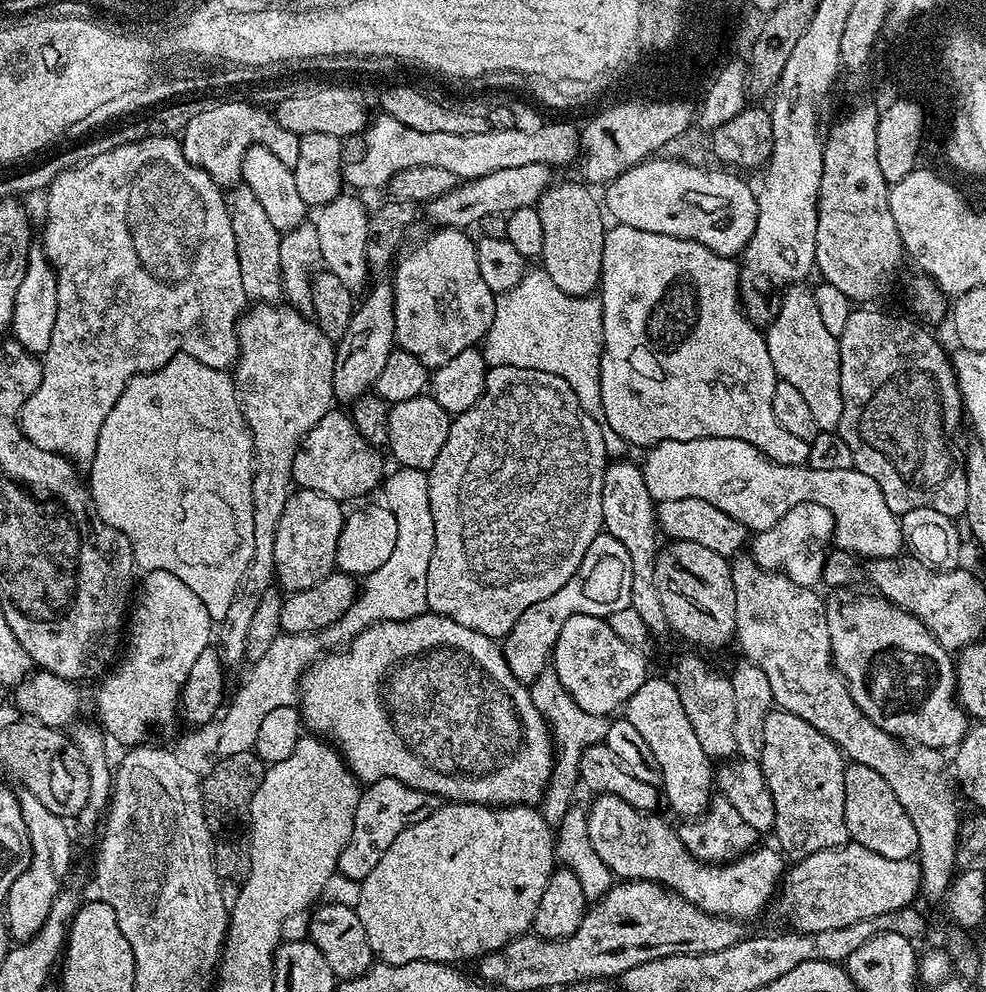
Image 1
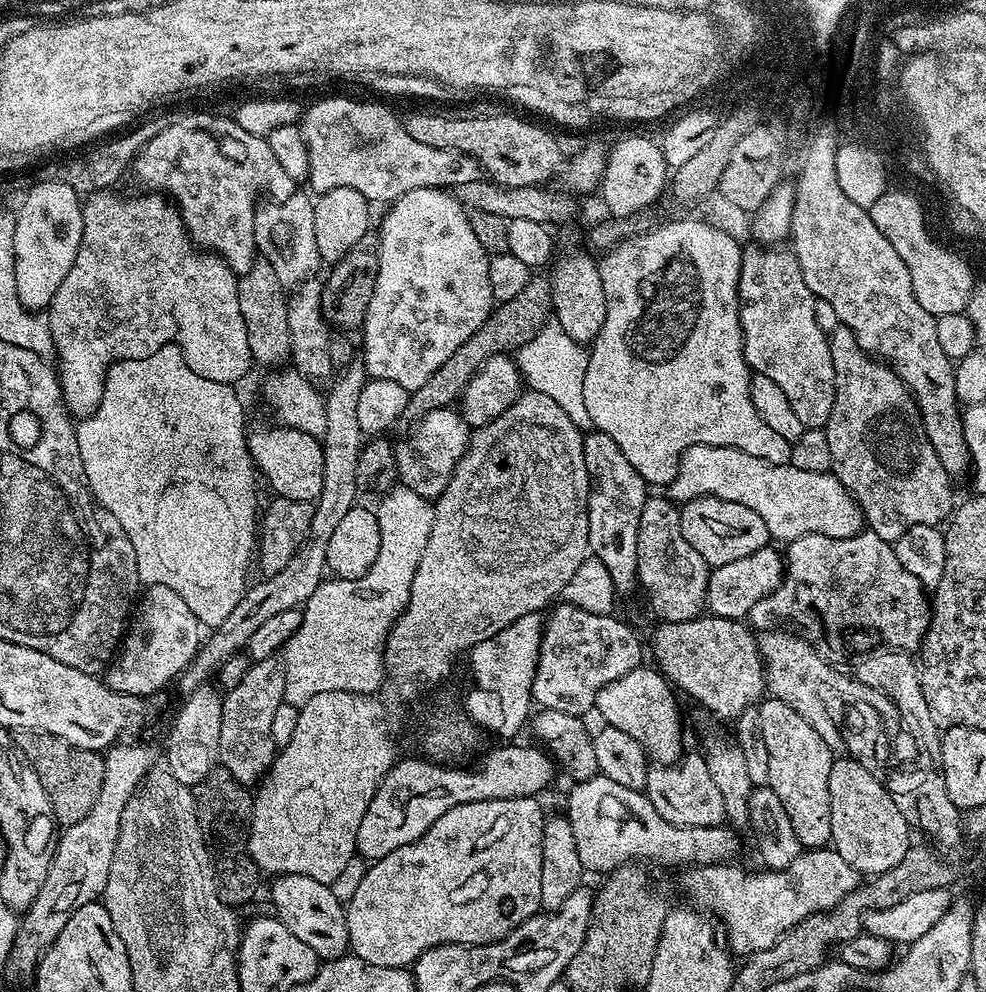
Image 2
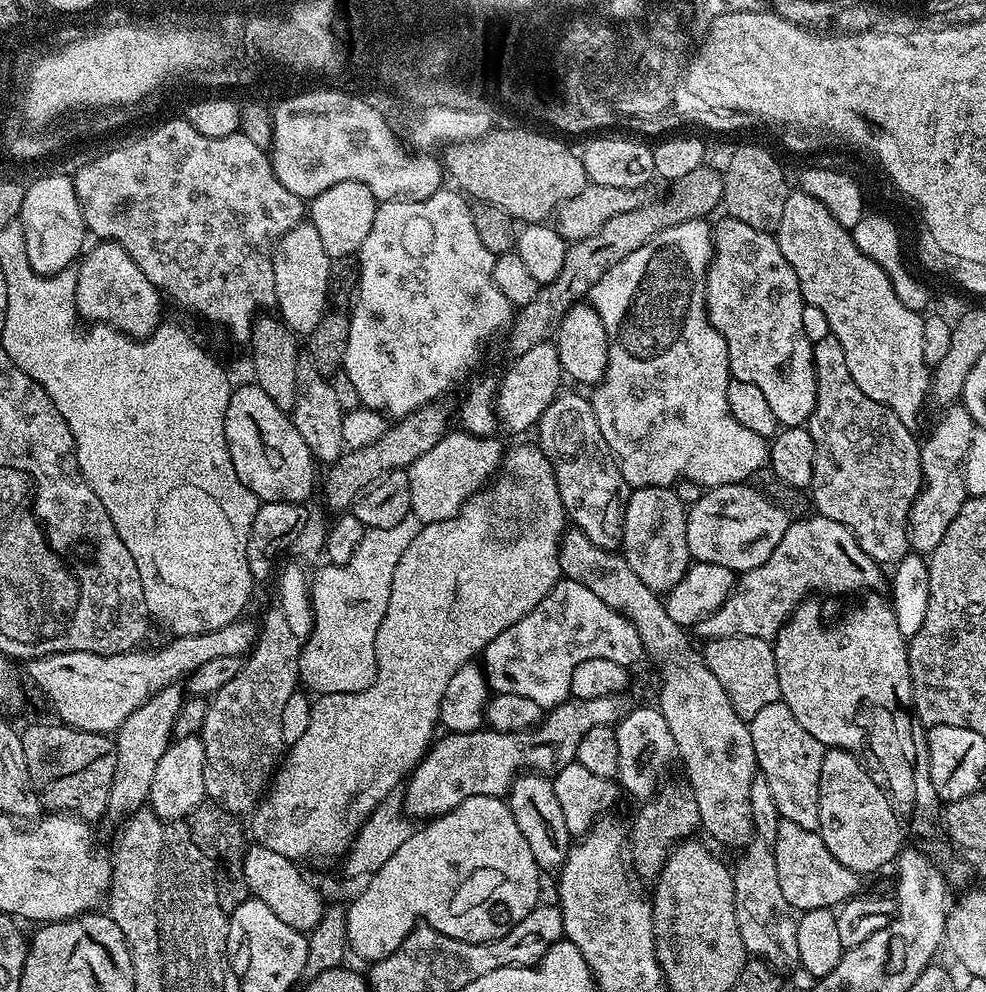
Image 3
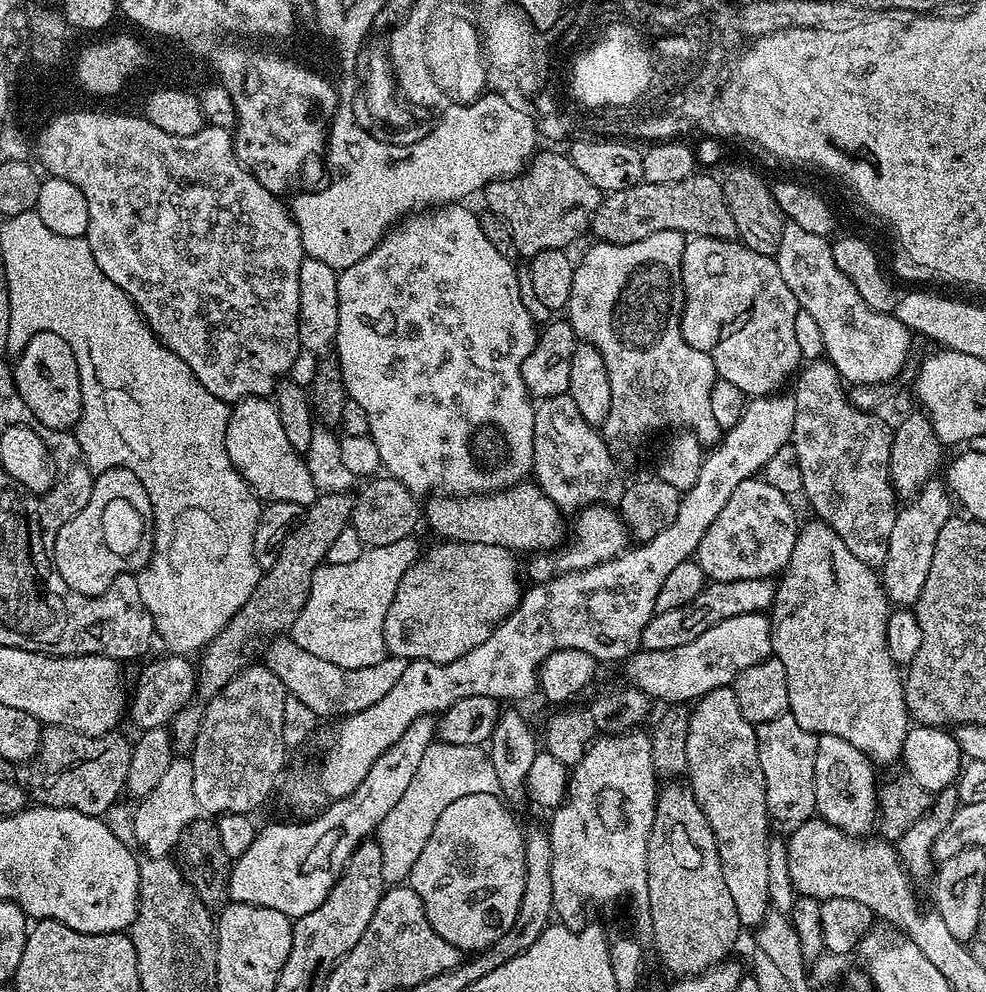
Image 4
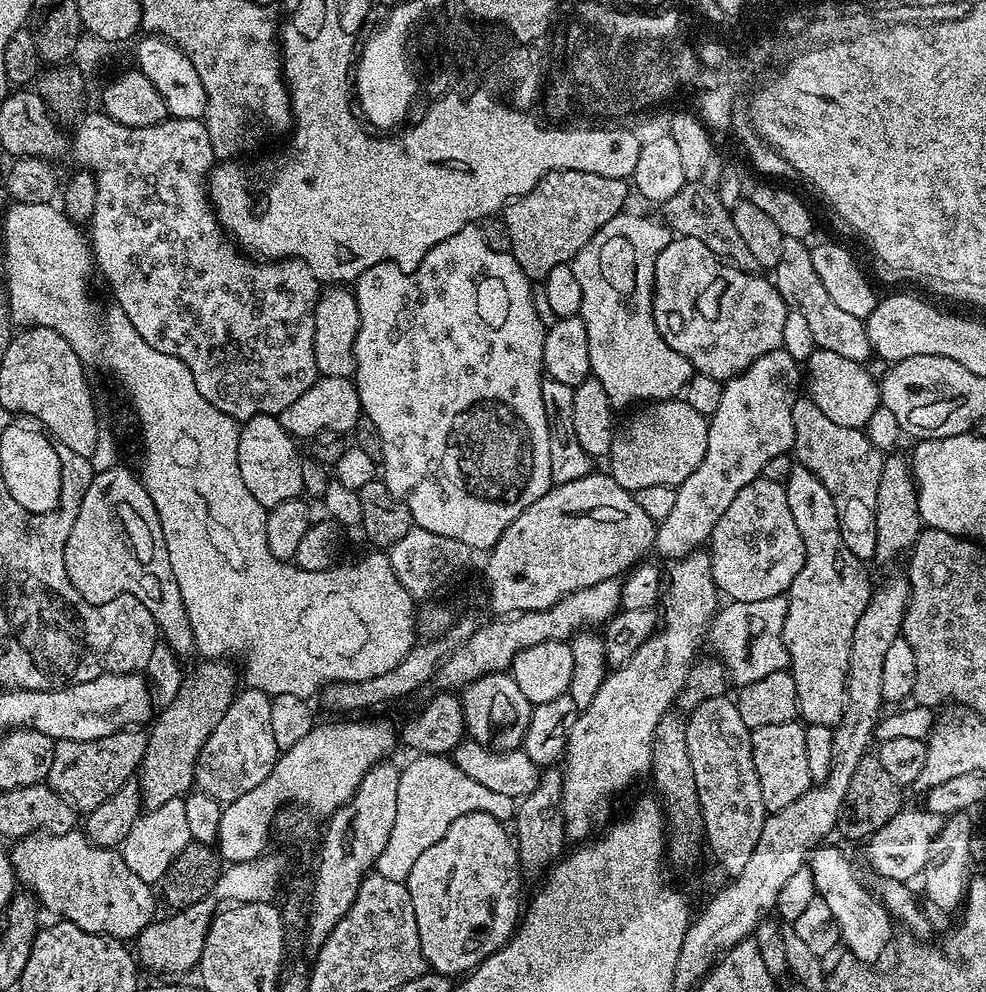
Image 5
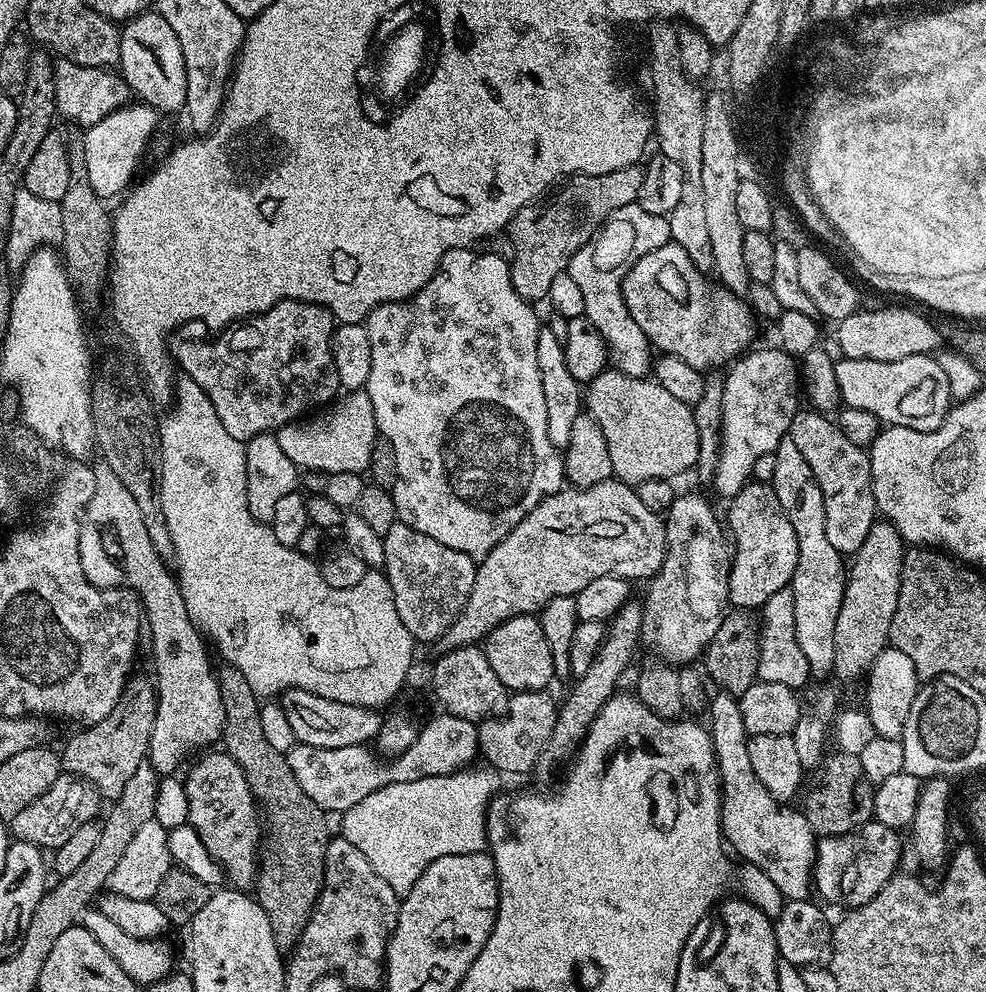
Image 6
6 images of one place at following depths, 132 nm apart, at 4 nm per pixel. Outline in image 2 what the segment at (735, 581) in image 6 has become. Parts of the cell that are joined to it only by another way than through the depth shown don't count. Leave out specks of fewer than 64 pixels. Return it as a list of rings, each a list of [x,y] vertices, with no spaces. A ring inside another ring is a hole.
[[[699,496],[680,508],[680,525],[682,538],[686,538],[712,568],[726,566],[726,562],[738,562],[738,558],[746,558],[746,554],[754,554],[754,550],[762,550],[770,544],[766,522],[762,522],[750,506],[742,506],[742,502]]]

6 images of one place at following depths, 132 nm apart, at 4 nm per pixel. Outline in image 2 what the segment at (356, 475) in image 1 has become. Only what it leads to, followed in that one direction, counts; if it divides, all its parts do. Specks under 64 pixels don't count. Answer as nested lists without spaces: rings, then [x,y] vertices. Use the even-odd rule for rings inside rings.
[[[275,426],[276,428],[256,428],[248,432],[248,449],[252,463],[259,475],[273,488],[273,493],[291,500],[314,502],[322,491],[324,473],[324,446],[317,437],[302,430]]]

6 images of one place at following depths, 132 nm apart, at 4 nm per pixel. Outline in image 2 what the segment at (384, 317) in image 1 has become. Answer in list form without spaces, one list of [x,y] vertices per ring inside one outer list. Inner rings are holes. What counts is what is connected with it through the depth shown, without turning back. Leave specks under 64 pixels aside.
[[[353,362],[343,369],[331,381],[332,389],[326,392],[324,399],[324,409],[326,410],[326,434],[322,437],[324,446],[324,473],[322,474],[322,491],[320,497],[314,501],[312,509],[312,518],[310,520],[310,530],[306,532],[306,538],[298,546],[298,550],[290,558],[290,562],[286,562],[286,566],[282,566],[282,570],[278,570],[278,574],[273,576],[265,576],[257,579],[257,584],[253,583],[251,587],[244,593],[244,597],[238,602],[238,606],[234,606],[234,610],[230,610],[230,618],[226,618],[226,622],[222,622],[211,633],[212,636],[207,637],[206,643],[196,653],[196,657],[188,663],[187,668],[180,673],[178,677],[178,685],[180,684],[181,693],[187,694],[194,691],[200,684],[209,681],[213,674],[216,674],[222,666],[222,662],[226,662],[226,658],[230,658],[236,652],[247,649],[250,637],[255,634],[265,622],[274,615],[282,614],[282,610],[290,610],[291,608],[300,608],[304,606],[314,594],[318,586],[326,579],[326,573],[329,571],[326,560],[326,550],[329,549],[330,537],[333,531],[337,529],[338,522],[341,521],[350,510],[358,504],[358,458],[360,450],[366,443],[366,437],[363,430],[358,426],[358,397],[361,396],[365,384],[368,383],[370,377],[364,370],[363,363]]]

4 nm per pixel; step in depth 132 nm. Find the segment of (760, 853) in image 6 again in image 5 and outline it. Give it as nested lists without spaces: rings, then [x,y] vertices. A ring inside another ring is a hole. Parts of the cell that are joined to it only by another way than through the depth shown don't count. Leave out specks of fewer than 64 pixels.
[[[817,846],[810,853],[817,897],[824,900],[826,906],[830,906],[830,914],[834,914],[834,922],[838,922],[843,947],[863,964],[875,965],[876,959],[887,950],[892,940],[893,919],[880,900],[864,889],[847,858],[838,849],[828,847]]]

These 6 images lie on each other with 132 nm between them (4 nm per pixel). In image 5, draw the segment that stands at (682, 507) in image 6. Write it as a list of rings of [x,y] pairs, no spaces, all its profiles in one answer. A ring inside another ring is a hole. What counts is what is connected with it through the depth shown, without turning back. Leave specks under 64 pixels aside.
[[[697,550],[686,554],[681,560],[671,561],[667,567],[666,583],[662,588],[662,627],[649,640],[642,642],[642,646],[626,663],[613,667],[605,675],[590,706],[583,708],[577,715],[574,726],[570,726],[566,759],[562,764],[564,835],[569,841],[587,841],[593,835],[591,832],[595,830],[596,824],[603,822],[608,799],[626,791],[639,776],[649,775],[652,767],[654,730],[660,719],[673,707],[676,695],[682,690],[687,675],[698,660],[696,651],[699,650],[700,643],[705,643],[708,629],[712,627],[712,620],[716,617],[718,589],[712,577],[711,555],[707,551]]]

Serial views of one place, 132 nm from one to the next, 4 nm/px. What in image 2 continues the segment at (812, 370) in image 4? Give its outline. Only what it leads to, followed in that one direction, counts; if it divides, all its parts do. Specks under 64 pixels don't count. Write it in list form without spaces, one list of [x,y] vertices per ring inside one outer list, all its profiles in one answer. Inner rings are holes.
[[[840,323],[829,335],[828,345],[830,358],[834,362],[836,397],[834,410],[830,410],[830,418],[823,429],[826,442],[830,442],[832,475],[838,477],[842,486],[846,486],[856,500],[864,513],[865,525],[883,540],[895,542],[915,524],[943,525],[954,511],[953,477],[944,469],[934,446],[926,438],[924,425],[920,423],[920,413],[915,403],[909,402],[908,387],[887,364],[869,359],[845,324]]]

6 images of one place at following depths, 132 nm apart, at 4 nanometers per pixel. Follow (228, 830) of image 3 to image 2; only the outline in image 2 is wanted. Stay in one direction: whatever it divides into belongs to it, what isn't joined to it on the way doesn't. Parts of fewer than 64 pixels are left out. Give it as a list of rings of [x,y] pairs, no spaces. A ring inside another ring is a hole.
[[[214,770],[200,784],[195,785],[196,817],[200,823],[200,829],[204,835],[204,843],[208,845],[212,853],[216,878],[220,890],[220,901],[229,908],[239,909],[239,904],[248,904],[256,896],[260,888],[262,873],[254,858],[248,853],[248,829],[252,826],[252,802],[253,793],[245,785],[238,783],[229,772]]]

